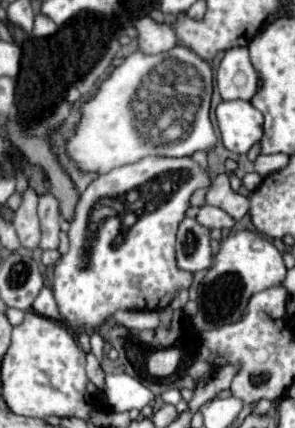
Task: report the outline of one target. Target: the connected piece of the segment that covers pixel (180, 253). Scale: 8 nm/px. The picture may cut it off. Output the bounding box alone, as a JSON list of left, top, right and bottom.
[176,217,212,271]

